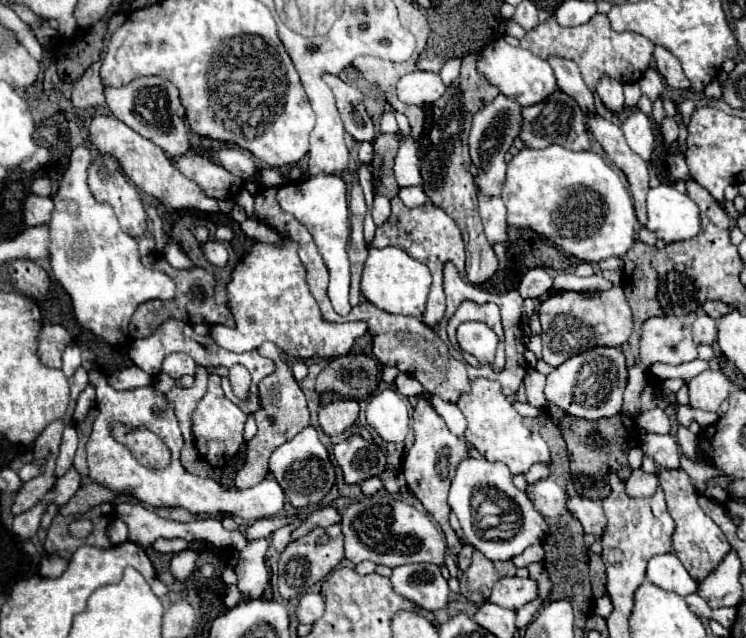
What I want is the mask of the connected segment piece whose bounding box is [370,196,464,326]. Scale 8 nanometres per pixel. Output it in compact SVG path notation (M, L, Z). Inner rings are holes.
M394 196L392 200L392 214L390 218L376 228L374 240L370 242L372 248L384 248L388 246L400 246L404 248L412 258L424 262L430 272L432 272L432 290L426 302L426 310L422 314L422 322L426 326L436 326L440 324L440 320L444 318L444 290L442 290L442 268L446 262L452 262L458 272L464 276L464 244L462 244L462 234L460 228L456 226L456 222L440 208L432 206L432 204L422 204L418 208L406 208L402 204L402 200L398 200L398 196Z

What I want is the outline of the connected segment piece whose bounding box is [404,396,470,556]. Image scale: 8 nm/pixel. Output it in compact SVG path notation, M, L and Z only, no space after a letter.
M418 396L418 404L414 406L414 434L416 434L414 446L410 448L410 452L404 460L406 484L412 490L412 494L422 502L426 512L440 524L440 528L446 536L446 542L448 542L448 550L456 556L456 554L460 554L462 544L460 544L460 538L456 536L456 532L448 524L450 506L448 506L446 498L448 498L448 488L454 478L454 472L456 472L458 464L468 456L470 444L460 440L458 436L454 436L448 430L442 416L434 410L432 398L428 398L428 396Z

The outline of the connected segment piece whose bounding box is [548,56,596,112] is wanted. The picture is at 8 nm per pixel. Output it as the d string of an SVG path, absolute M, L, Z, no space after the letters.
M550 56L550 58L548 58L548 64L550 64L552 70L554 70L558 88L560 88L562 92L566 92L568 96L572 96L572 98L580 104L580 108L582 108L584 112L596 112L596 108L594 108L594 96L592 96L592 92L588 90L588 86L584 84L578 66L576 66L572 60L558 58L558 56Z

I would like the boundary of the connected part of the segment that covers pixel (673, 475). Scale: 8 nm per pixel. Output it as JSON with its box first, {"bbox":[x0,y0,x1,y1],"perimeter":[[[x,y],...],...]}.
{"bbox":[658,470,730,582],"perimeter":[[[660,470],[658,482],[666,494],[668,512],[676,522],[676,530],[672,536],[672,552],[690,572],[690,576],[696,582],[700,582],[710,572],[716,570],[716,566],[722,562],[722,558],[730,552],[730,544],[728,544],[726,536],[722,534],[722,530],[712,522],[712,518],[708,518],[702,512],[702,508],[698,506],[698,494],[684,470]]]}

